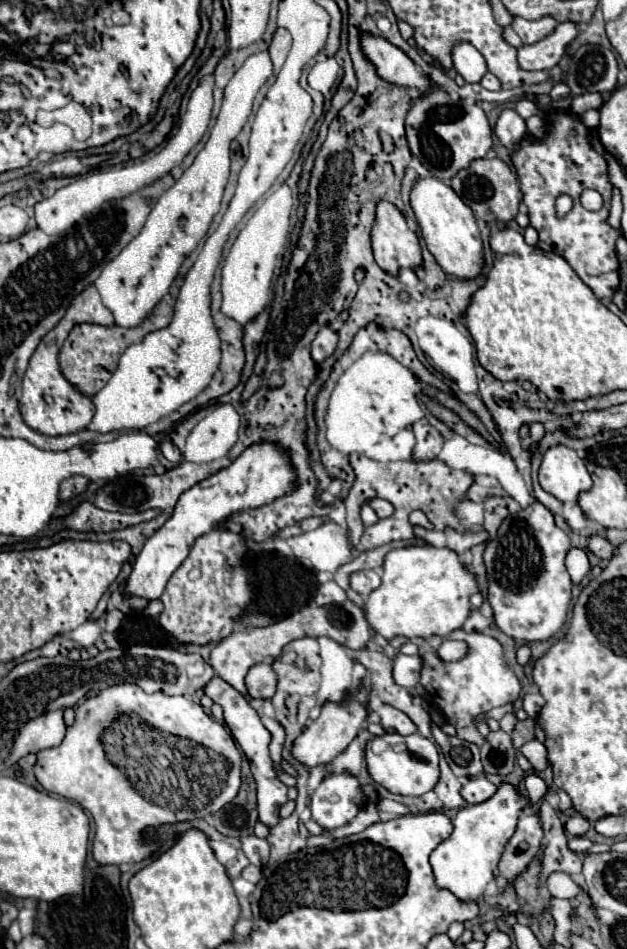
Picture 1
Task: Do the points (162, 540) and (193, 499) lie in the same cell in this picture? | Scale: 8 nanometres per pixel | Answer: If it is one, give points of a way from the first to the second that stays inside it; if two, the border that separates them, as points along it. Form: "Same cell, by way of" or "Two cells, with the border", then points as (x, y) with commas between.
Same cell, by way of (182, 526)

